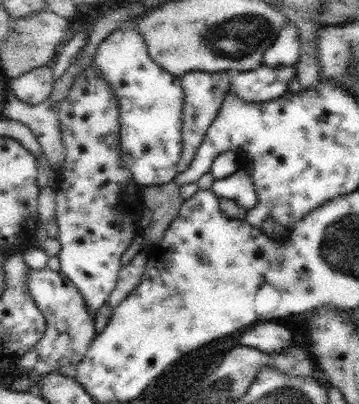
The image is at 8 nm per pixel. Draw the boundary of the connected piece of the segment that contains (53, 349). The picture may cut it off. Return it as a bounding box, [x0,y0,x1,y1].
[27,269,95,373]

